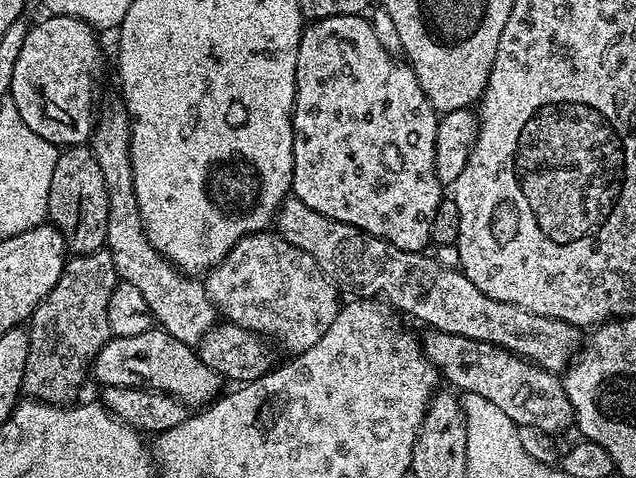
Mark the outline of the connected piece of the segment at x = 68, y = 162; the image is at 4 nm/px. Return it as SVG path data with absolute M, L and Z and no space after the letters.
M70 146L59 151L48 192L47 210L49 223L60 230L73 255L103 251L108 234L108 190L104 186L104 174L89 146Z

